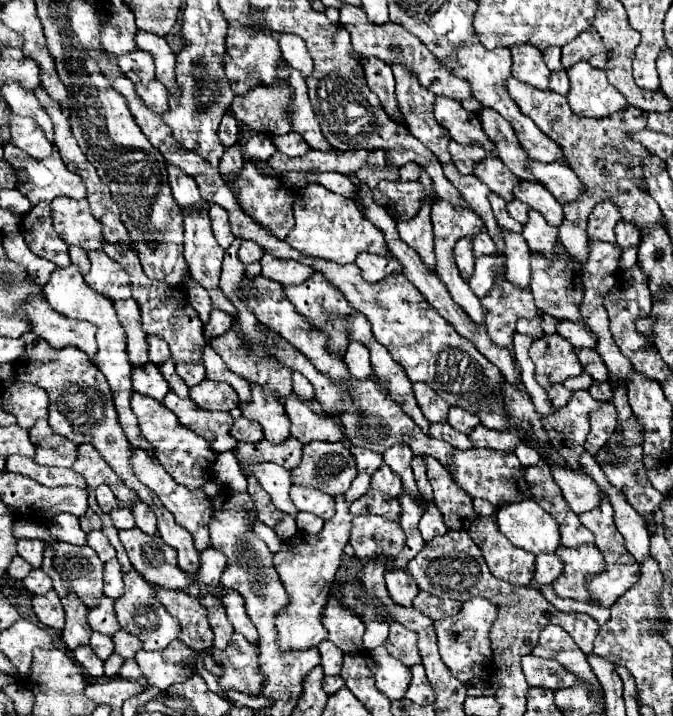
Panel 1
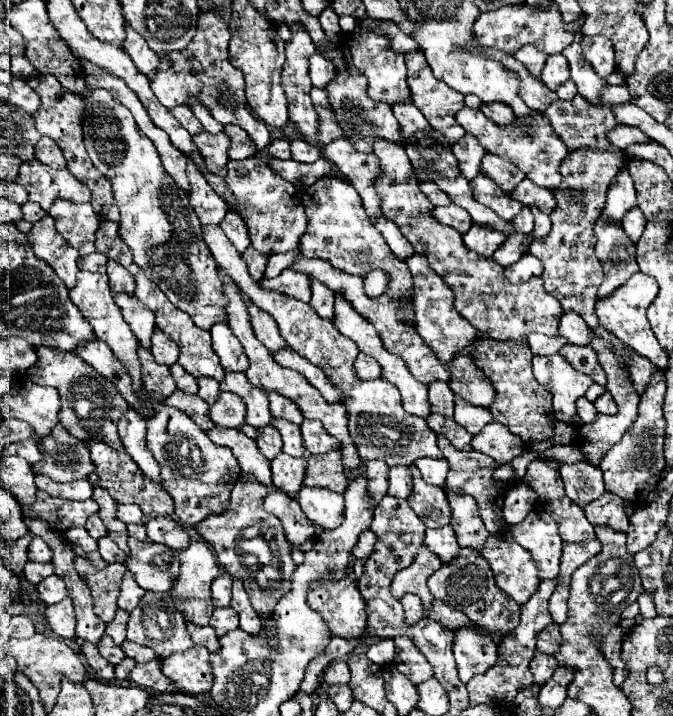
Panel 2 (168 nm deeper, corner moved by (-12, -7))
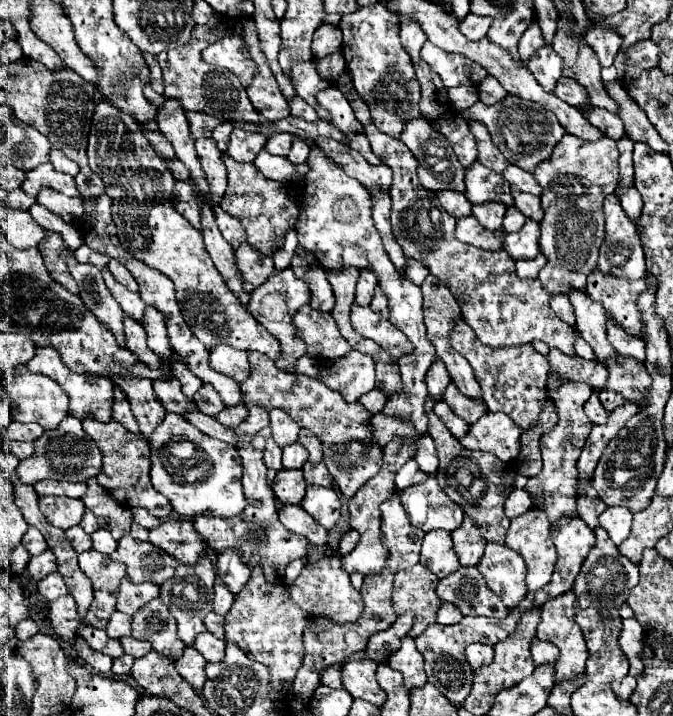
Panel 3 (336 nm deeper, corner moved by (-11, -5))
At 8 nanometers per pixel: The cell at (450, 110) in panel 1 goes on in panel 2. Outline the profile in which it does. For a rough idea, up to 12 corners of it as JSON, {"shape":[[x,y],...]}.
{"shape":[[464,107],[456,121],[536,185],[562,187],[568,149],[532,111],[498,127]]}

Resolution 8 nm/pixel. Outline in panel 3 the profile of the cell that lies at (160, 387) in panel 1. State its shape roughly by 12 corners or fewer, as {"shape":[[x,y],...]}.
{"shape":[[123,319],[127,349],[151,369],[161,359],[147,347],[147,333],[139,321]]}

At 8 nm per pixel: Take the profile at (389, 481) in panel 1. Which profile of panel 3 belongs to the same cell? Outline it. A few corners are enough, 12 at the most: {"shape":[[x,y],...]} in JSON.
{"shape":[[415,459],[397,471],[395,483],[403,491],[423,483],[429,475],[419,469]]}

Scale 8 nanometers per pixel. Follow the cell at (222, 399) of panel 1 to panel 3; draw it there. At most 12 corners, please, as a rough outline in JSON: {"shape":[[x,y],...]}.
{"shape":[[227,407],[217,415],[227,429],[235,427],[247,417],[247,407]]}

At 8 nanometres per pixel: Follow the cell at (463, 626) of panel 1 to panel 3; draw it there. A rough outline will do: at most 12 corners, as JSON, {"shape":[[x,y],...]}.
{"shape":[[467,645],[467,661],[473,671],[493,661],[493,647]]}

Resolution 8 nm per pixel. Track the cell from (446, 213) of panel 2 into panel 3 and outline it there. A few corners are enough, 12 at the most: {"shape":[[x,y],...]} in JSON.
{"shape":[[471,215],[457,219],[459,241],[503,251],[503,233],[487,233]]}

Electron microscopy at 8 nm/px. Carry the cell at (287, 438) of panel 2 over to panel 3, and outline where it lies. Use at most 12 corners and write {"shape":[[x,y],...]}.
{"shape":[[293,443],[283,449],[285,469],[301,469],[307,449]]}

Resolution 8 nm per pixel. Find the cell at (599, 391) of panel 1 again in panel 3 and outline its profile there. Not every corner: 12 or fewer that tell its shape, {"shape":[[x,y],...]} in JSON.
{"shape":[[601,391],[599,399],[607,411],[625,403],[619,393]]}

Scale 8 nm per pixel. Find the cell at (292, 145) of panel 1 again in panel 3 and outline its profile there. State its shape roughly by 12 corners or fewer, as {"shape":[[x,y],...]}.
{"shape":[[293,139],[289,151],[291,163],[305,163],[309,145],[303,139]]}

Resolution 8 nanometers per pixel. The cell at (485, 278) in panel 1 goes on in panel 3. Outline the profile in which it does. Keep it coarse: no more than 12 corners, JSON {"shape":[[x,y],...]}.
{"shape":[[547,257],[517,261],[517,275],[535,279]]}

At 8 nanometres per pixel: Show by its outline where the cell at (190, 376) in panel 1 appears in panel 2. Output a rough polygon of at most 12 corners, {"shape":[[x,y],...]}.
{"shape":[[198,379],[198,397],[212,405],[220,387],[216,379]]}

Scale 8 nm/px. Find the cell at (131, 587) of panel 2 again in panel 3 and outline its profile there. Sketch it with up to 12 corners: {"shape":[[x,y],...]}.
{"shape":[[123,579],[117,611],[135,615],[159,597],[155,583]]}

